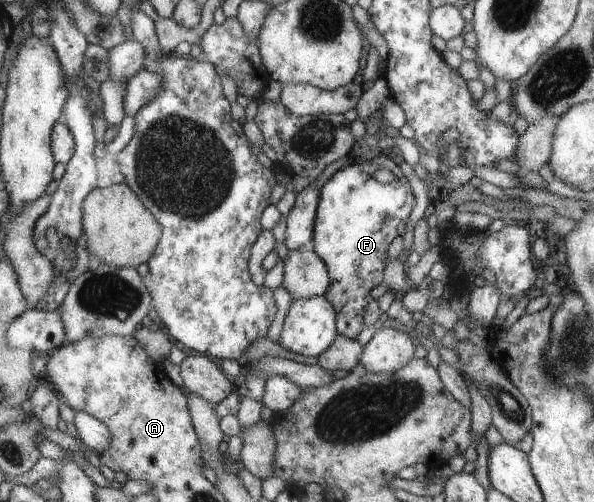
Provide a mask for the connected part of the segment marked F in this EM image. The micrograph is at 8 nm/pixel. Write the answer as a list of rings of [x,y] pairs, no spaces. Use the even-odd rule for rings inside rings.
[[[373,156],[363,164],[352,164],[337,169],[335,174],[328,173],[319,185],[319,203],[317,204],[314,221],[314,232],[311,247],[314,252],[325,262],[329,270],[330,286],[325,292],[325,298],[331,302],[336,313],[337,333],[356,340],[364,325],[364,314],[371,302],[371,290],[384,280],[384,269],[387,264],[387,252],[390,244],[397,236],[402,236],[412,208],[415,206],[415,196],[411,184],[402,173],[400,160],[392,156]],[[387,168],[393,172],[393,180],[383,184],[375,178],[375,172]]]

